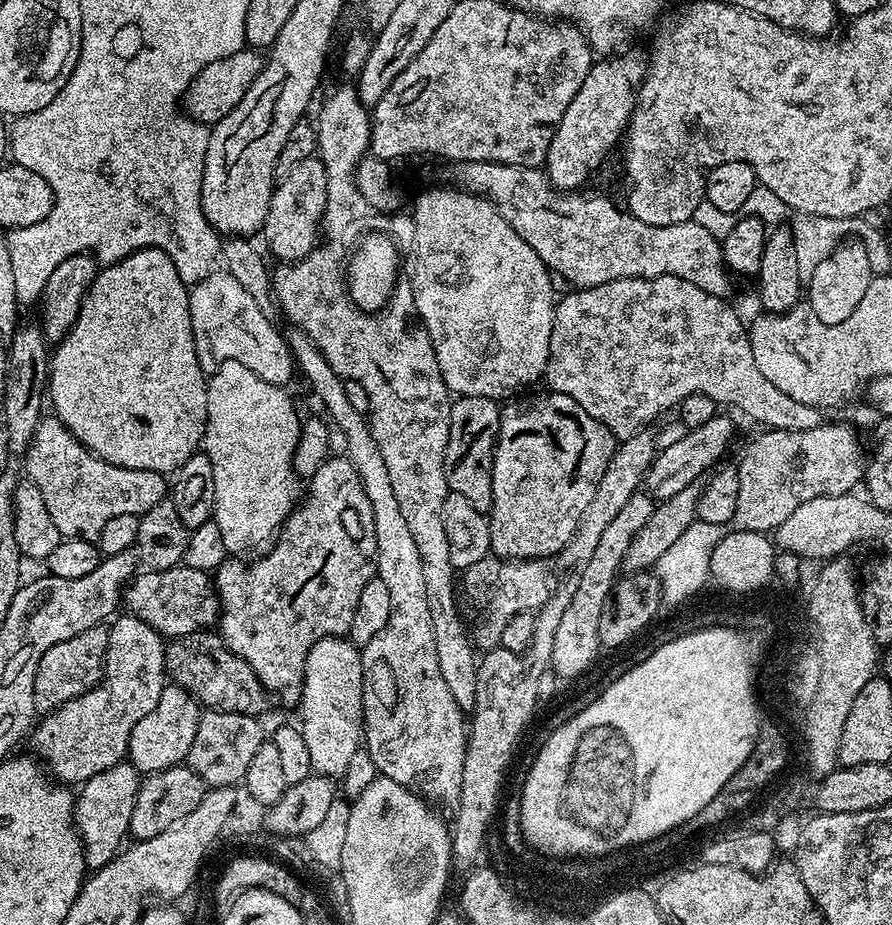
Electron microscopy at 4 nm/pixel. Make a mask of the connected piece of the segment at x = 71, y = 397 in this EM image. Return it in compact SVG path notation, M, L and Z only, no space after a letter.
M144 248L141 252L130 254L124 260L117 260L114 264L101 267L96 273L96 281L88 288L84 305L80 307L74 326L68 329L63 340L55 345L51 353L47 387L50 393L51 411L56 419L65 424L80 439L81 444L86 445L90 451L114 466L171 474L180 469L201 447L204 428L208 425L208 380L195 352L189 291L189 285L182 282L174 262L170 262L166 253L157 248Z

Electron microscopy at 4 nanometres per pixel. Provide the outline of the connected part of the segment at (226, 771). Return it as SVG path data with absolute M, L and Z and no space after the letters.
M205 711L198 724L198 734L194 734L194 743L188 751L186 767L194 770L194 774L198 774L209 789L239 785L246 770L250 770L250 762L254 762L254 756L266 743L266 732L264 736L260 723L257 717L246 714Z

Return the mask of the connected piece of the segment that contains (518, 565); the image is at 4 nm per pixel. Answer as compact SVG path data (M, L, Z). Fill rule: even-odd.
M489 554L482 562L474 562L474 566L463 569L462 600L472 611L470 632L481 649L496 648L502 638L502 630L506 630L506 624L512 618L518 618L523 612L535 613L552 599L554 587L546 565L539 560L506 560Z

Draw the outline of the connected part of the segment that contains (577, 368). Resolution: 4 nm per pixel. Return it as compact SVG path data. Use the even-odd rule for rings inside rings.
M659 276L658 278L618 278L614 282L602 282L602 286L593 288L582 288L572 290L569 296L561 295L556 305L554 314L554 330L550 334L550 354L548 364L544 368L543 379L548 380L547 387L558 394L566 394L566 398L574 398L590 418L605 424L612 431L617 441L623 442L645 431L649 427L651 420L656 420L667 408L675 409L690 394L706 394L716 400L717 405L733 404L736 408L741 408L752 420L757 420L765 429L776 429L778 431L806 431L816 428L822 424L821 413L817 409L806 406L802 402L794 402L790 394L782 394L774 386L774 382L766 382L762 378L762 370L758 370L758 362L754 362L754 350L752 343L748 341L748 328L746 324L736 317L734 309L728 305L727 299L706 294L706 290L694 286L694 282L686 282L677 276Z

